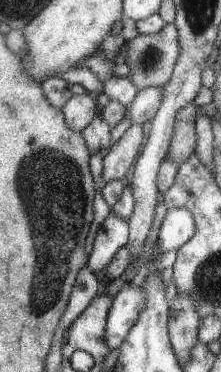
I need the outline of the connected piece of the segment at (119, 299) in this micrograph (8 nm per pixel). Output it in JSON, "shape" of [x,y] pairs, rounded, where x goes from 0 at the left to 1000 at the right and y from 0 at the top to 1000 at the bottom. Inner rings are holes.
{"shape":[[[566,761],[507,801],[471,887],[471,917],[489,941],[538,933],[557,919],[647,833],[652,806],[652,774],[593,761]]]}

